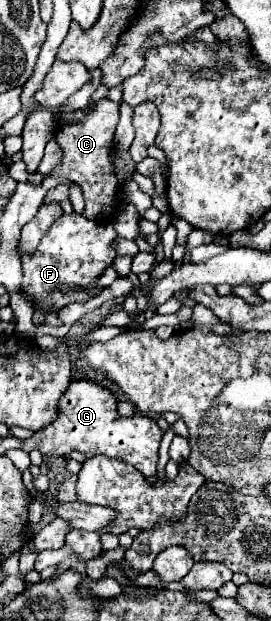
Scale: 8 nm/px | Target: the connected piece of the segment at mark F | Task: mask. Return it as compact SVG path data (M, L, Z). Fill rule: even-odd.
M62 214L44 234L44 240L40 240L40 246L34 250L34 254L20 252L22 260L22 294L36 304L34 312L34 326L42 326L46 316L58 314L64 306L72 302L88 302L96 294L102 292L102 286L98 284L98 278L102 272L114 262L114 238L116 230L110 222L96 222L88 220L82 214Z

